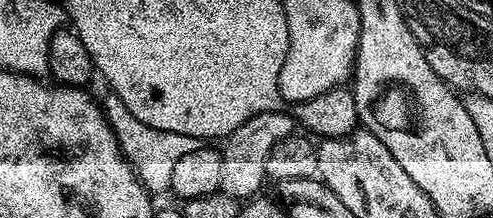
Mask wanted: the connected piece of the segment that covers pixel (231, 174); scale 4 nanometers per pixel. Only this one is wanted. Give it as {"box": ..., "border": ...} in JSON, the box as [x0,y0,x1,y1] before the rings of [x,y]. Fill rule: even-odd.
{"box":[221,110,296,202],"border":[[[275,110],[273,112],[261,112],[248,122],[241,124],[237,130],[225,137],[221,145],[222,161],[224,162],[224,178],[222,179],[221,191],[226,196],[239,202],[249,201],[257,197],[262,188],[262,183],[267,183],[266,163],[272,146],[280,142],[280,138],[288,138],[295,135],[296,121],[289,111]]]}

